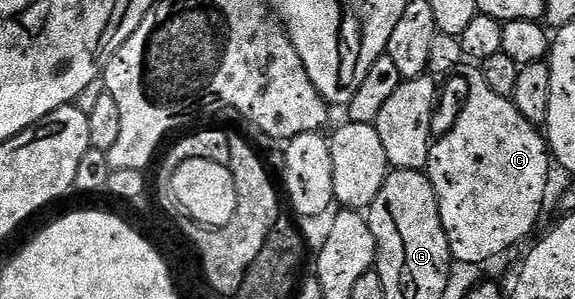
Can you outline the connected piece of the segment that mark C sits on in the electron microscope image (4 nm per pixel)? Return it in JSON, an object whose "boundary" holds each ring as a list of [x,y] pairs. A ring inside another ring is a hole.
{"boundary":[[[473,66],[473,69],[466,74],[465,80],[469,83],[469,97],[465,100],[465,105],[461,108],[461,113],[457,116],[457,121],[453,124],[453,129],[445,137],[434,139],[429,149],[429,167],[427,175],[433,184],[435,198],[439,206],[439,214],[443,222],[443,230],[449,239],[449,255],[454,261],[462,260],[465,264],[481,264],[484,260],[493,260],[496,256],[501,256],[508,250],[512,244],[517,244],[533,227],[537,224],[541,212],[545,208],[544,191],[547,190],[548,162],[551,159],[551,153],[547,147],[547,140],[544,135],[539,133],[538,125],[527,122],[523,114],[513,105],[512,99],[508,96],[495,94],[491,86],[487,86],[487,78],[483,78],[480,67]]]}

